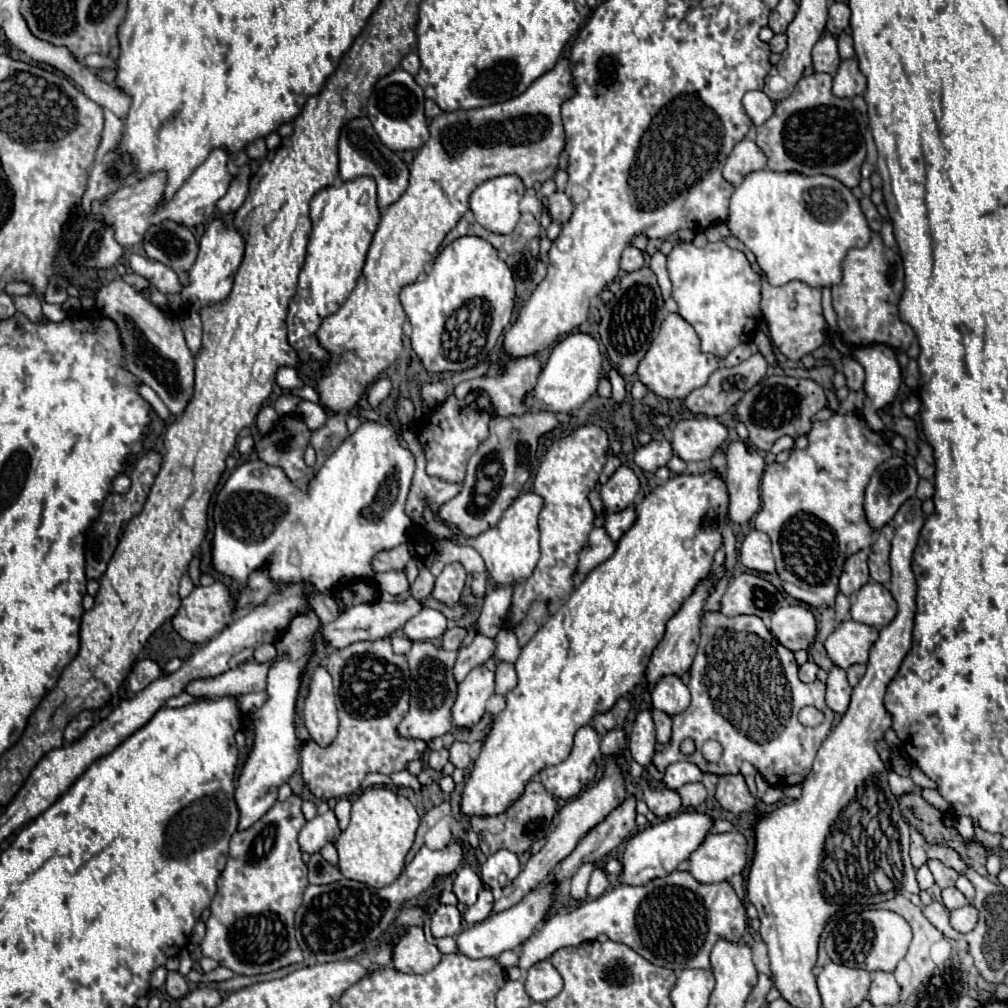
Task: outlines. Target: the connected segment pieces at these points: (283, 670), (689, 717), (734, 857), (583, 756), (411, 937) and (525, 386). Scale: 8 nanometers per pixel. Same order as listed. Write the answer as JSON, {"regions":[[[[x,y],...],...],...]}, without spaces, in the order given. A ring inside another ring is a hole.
{"regions":[[[[307,609],[305,613],[295,615],[289,621],[285,633],[275,641],[275,649],[283,657],[269,667],[267,689],[265,689],[267,701],[263,703],[261,709],[255,711],[255,741],[237,779],[239,785],[235,787],[235,803],[239,809],[239,827],[237,827],[239,831],[249,829],[275,805],[279,787],[287,783],[289,777],[299,767],[301,743],[297,741],[295,735],[295,701],[301,687],[301,675],[313,657],[313,639],[319,625],[321,621],[315,615],[315,611]]],[[[721,613],[705,615],[699,649],[691,665],[689,691],[691,705],[683,713],[673,715],[671,745],[653,755],[653,765],[659,773],[671,763],[691,761],[703,773],[729,775],[739,773],[741,763],[749,761],[769,785],[785,789],[803,783],[809,775],[815,753],[829,735],[835,717],[825,705],[825,683],[803,683],[797,677],[793,653],[755,615],[733,619]],[[805,705],[813,705],[825,713],[825,721],[819,727],[803,727],[797,721],[797,713]],[[687,737],[695,741],[695,753],[691,755],[683,755],[679,749]],[[707,739],[723,745],[723,757],[717,763],[709,763],[701,755],[701,745]]],[[[715,833],[707,835],[703,845],[689,857],[689,873],[701,883],[721,883],[741,873],[747,867],[747,839],[741,833]]],[[[591,725],[581,727],[575,733],[571,755],[563,763],[547,767],[539,773],[545,789],[551,795],[569,801],[577,797],[589,783],[593,783],[597,767],[603,759],[599,751],[599,741],[601,739]]],[[[411,927],[399,935],[393,947],[393,965],[403,973],[427,973],[439,965],[443,953],[437,945],[427,943],[419,927]]],[[[529,355],[521,359],[507,359],[503,363],[501,375],[479,377],[473,381],[473,385],[489,393],[499,417],[523,415],[529,411],[525,397],[529,391],[533,391],[539,373],[541,365],[537,361],[537,355]]]]}

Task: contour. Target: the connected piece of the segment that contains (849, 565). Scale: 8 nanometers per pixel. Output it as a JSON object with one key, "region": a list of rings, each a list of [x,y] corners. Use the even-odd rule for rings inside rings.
{"region":[[[863,551],[857,555],[851,555],[845,561],[843,575],[839,579],[841,593],[851,597],[855,591],[859,591],[869,581],[871,581],[871,577],[869,577],[869,569],[867,569],[867,555]]]}

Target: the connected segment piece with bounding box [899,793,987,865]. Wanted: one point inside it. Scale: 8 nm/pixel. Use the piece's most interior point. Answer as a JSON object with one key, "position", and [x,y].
{"position":[917,811]}

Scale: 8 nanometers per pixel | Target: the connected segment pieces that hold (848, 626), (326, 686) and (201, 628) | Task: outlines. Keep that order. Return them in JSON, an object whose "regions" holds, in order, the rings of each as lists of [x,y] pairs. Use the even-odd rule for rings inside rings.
{"regions":[[[[847,619],[827,637],[825,649],[835,665],[847,669],[855,663],[867,663],[869,649],[877,637],[879,631],[875,627]]],[[[317,667],[311,677],[309,695],[303,707],[303,719],[309,735],[317,745],[327,747],[337,737],[339,719],[337,719],[333,683],[331,675],[323,667]]],[[[215,581],[209,587],[203,587],[203,585],[195,587],[191,595],[183,599],[181,609],[173,617],[173,627],[183,639],[199,645],[199,643],[207,643],[215,633],[219,633],[227,623],[231,623],[233,615],[235,615],[235,599],[231,591],[227,589],[225,583]]]]}

